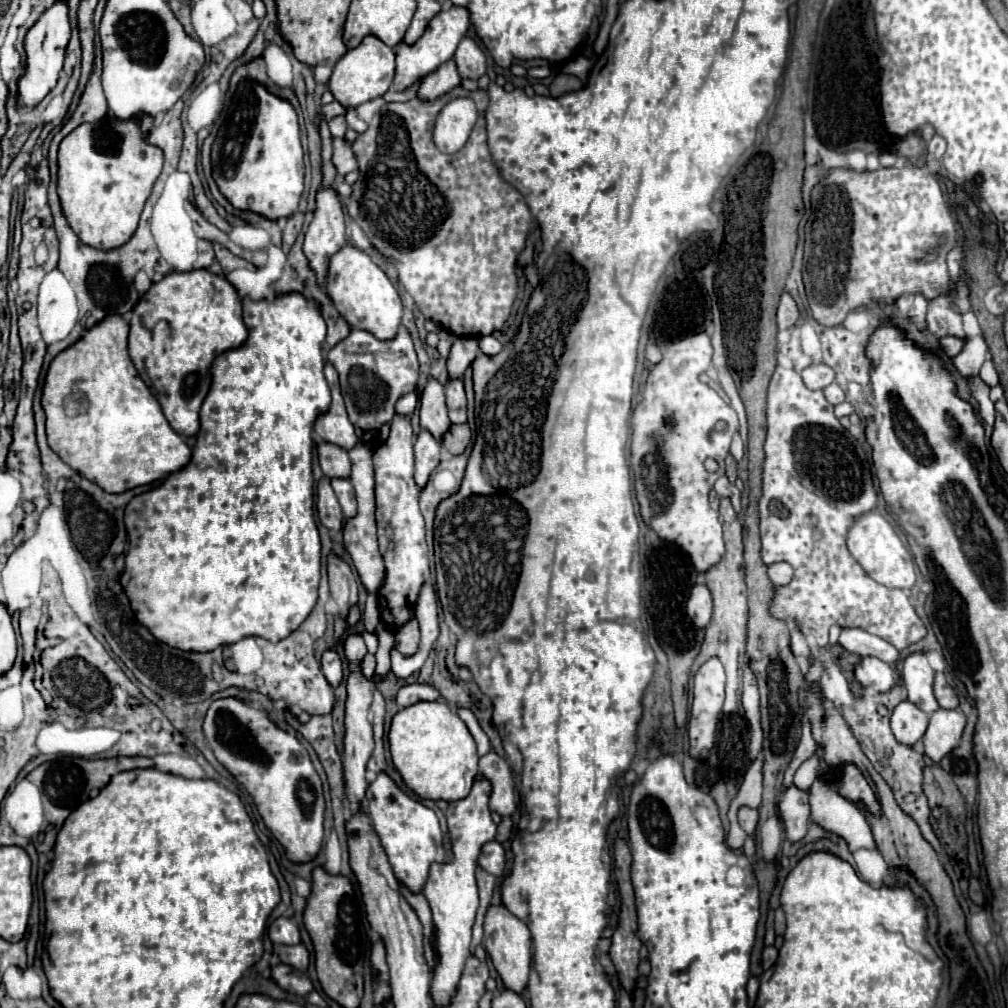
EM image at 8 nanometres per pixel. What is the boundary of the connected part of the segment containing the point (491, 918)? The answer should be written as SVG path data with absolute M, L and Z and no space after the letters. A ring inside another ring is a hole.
M490 906L486 920L484 920L484 948L488 956L492 958L506 988L522 994L528 982L528 972L530 972L530 962L532 962L528 926L522 920L518 920L514 914L510 914L506 906Z

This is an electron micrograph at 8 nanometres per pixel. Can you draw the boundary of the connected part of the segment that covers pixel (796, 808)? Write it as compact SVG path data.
M794 784L788 786L782 792L778 810L790 842L802 840L810 822L810 790L800 790Z

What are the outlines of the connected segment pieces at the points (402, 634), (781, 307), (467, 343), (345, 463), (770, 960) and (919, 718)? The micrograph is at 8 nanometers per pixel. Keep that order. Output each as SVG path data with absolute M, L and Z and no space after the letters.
M410 618L402 628L396 630L394 634L396 638L396 650L404 656L410 656L416 652L418 648L418 642L420 642L420 624L416 618Z
M784 292L782 296L780 296L780 304L778 304L778 310L776 310L776 320L778 320L778 328L780 330L786 330L786 328L792 328L794 324L796 324L796 320L798 320L798 306L796 306L796 302L794 302L794 298L788 294L788 292Z
M456 338L450 356L448 356L448 376L462 378L466 368L478 356L478 340L476 338Z
M334 444L318 446L318 460L324 476L328 478L350 478L350 460L348 452Z
M766 946L762 952L762 968L764 971L770 969L777 961L778 950L774 946Z
M910 700L900 702L890 716L890 726L898 742L906 746L914 746L926 732L928 726L928 714L914 706Z

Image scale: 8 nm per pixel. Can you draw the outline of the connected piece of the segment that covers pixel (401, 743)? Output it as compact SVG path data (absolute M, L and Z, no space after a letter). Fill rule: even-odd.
M416 702L400 710L392 718L388 738L396 770L420 798L452 802L470 794L474 778L478 776L476 742L468 726L448 704Z

